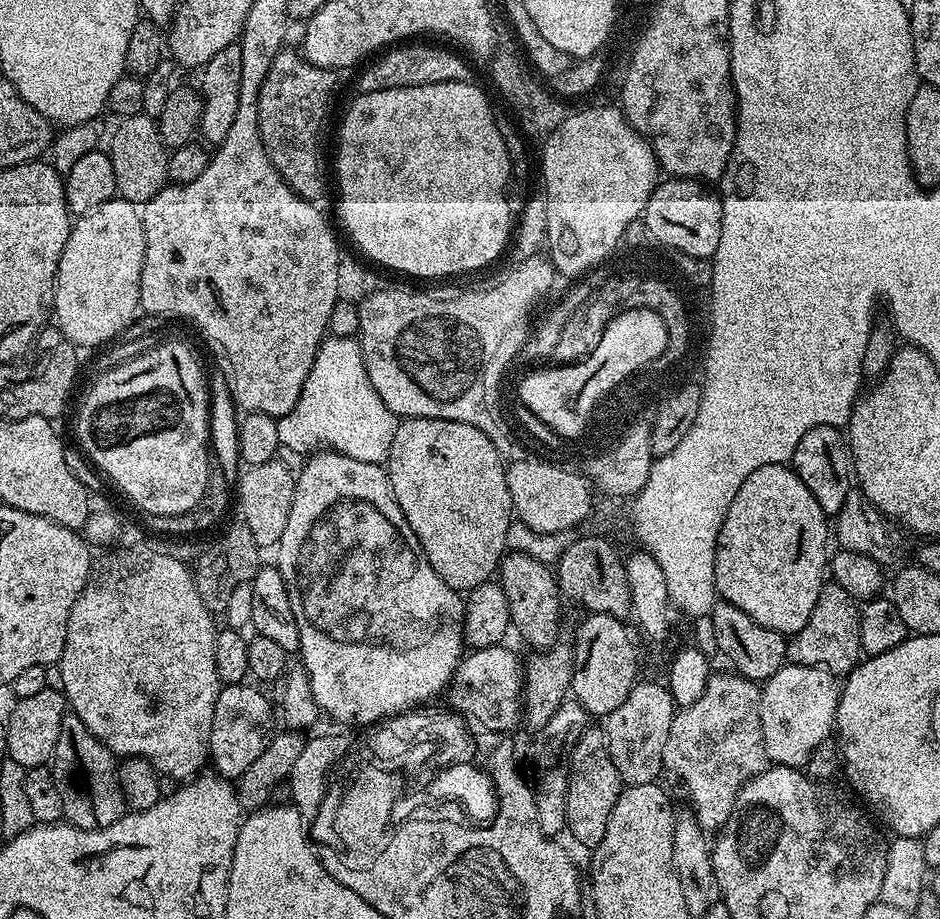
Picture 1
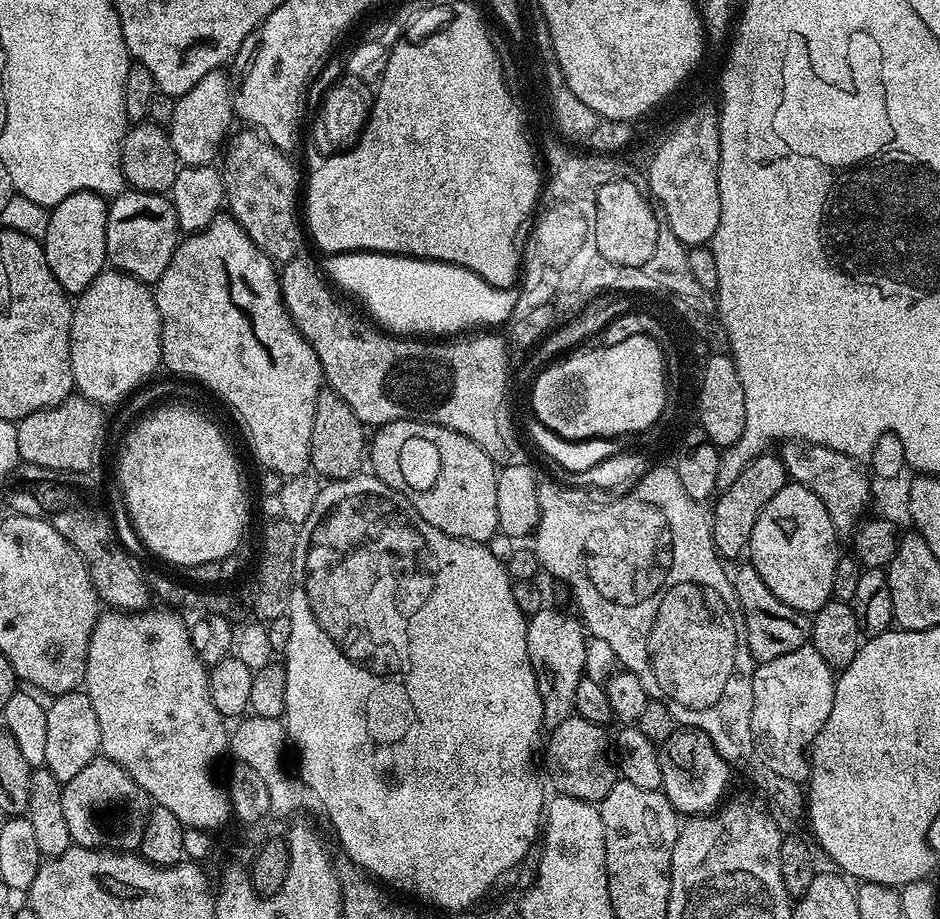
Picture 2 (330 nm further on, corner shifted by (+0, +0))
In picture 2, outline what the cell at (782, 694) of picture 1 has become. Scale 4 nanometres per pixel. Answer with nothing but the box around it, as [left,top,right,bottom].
[752,646,836,785]

